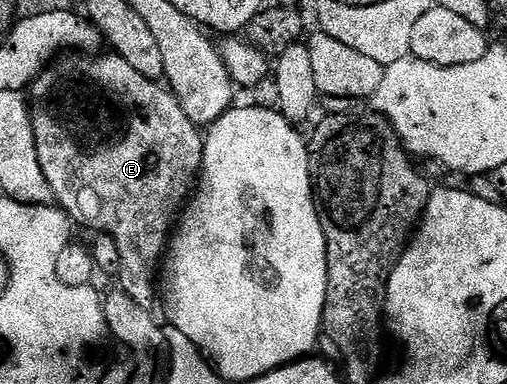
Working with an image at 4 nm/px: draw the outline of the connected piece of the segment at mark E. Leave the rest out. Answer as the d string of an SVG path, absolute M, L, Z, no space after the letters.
M62 53L57 56L42 72L38 78L31 82L28 88L28 102L30 104L30 120L36 137L36 153L40 157L40 167L44 169L44 177L48 177L48 185L54 194L54 203L61 207L75 224L83 223L86 227L95 227L95 232L106 232L116 243L120 253L120 269L116 276L117 286L136 305L147 309L153 308L156 303L156 280L160 275L160 264L168 250L172 232L202 174L202 144L203 132L198 124L193 123L184 113L178 98L169 86L163 85L159 80L144 77L144 73L136 73L124 57L113 53Z

